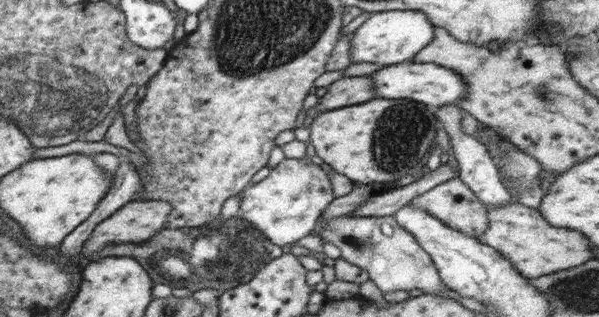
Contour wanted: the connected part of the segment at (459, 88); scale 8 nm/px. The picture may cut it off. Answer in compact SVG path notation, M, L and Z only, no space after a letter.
M401 61L374 71L369 78L372 80L376 97L413 99L433 109L439 109L445 105L457 105L457 102L460 102L466 94L466 84L457 73L454 74L447 67L430 62Z

